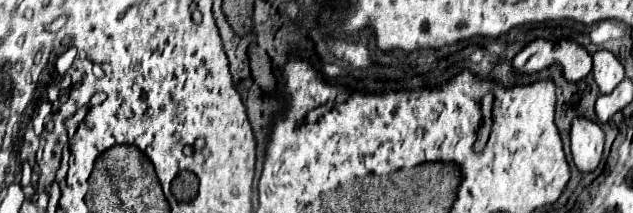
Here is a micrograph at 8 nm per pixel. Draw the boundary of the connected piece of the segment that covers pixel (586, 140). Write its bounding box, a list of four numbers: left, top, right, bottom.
[570,119,604,173]

